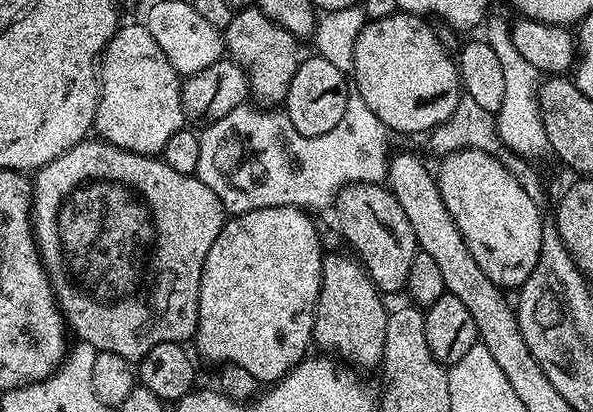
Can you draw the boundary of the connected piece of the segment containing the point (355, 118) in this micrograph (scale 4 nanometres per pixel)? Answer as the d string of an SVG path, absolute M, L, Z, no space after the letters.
M351 94L347 98L344 117L340 117L336 129L310 142L298 141L294 147L294 155L298 158L295 163L290 163L289 149L282 147L280 140L274 139L274 119L266 111L269 110L243 105L232 109L232 113L213 120L207 126L210 128L201 132L200 165L196 174L200 181L204 181L204 185L208 185L208 189L212 189L212 193L216 193L216 197L220 197L223 212L235 216L265 207L286 207L288 193L294 194L294 199L302 199L302 209L322 211L325 207L330 209L335 206L339 191L349 183L381 184L386 179L386 169L392 154L392 135L380 121L380 117L376 117L376 113L372 113L372 109L364 105L358 94Z

